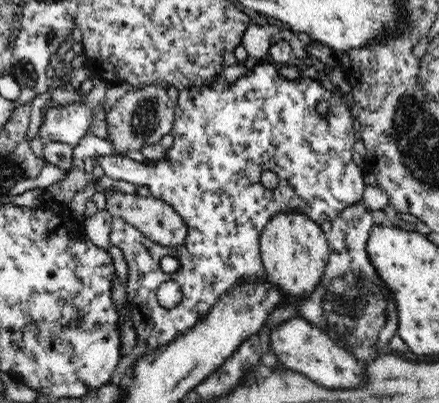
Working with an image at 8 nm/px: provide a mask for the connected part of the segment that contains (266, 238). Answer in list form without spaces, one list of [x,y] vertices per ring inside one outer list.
[[[278,213],[267,225],[260,236],[260,260],[263,266],[263,274],[273,286],[280,288],[286,300],[290,303],[279,305],[273,310],[273,314],[267,318],[267,322],[258,330],[259,340],[267,354],[271,353],[269,334],[273,326],[279,326],[300,317],[295,300],[305,300],[307,294],[311,294],[319,284],[325,266],[330,256],[330,247],[326,240],[326,233],[320,225],[307,219],[305,215],[295,213]]]

